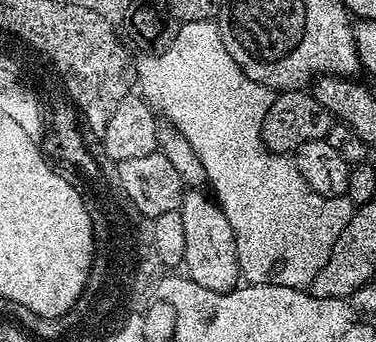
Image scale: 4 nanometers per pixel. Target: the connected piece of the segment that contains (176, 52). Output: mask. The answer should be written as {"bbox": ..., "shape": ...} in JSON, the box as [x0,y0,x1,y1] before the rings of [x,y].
{"bbox":[135,19,355,289],"shape":[[[208,19],[207,21],[191,21],[190,23],[180,24],[177,28],[175,41],[171,41],[171,45],[167,45],[167,49],[156,53],[145,53],[140,58],[135,63],[137,68],[136,82],[139,84],[139,91],[140,87],[142,91],[140,91],[140,94],[145,102],[153,108],[154,112],[160,113],[162,116],[165,114],[173,122],[170,123],[172,130],[179,132],[189,142],[191,149],[195,149],[195,153],[205,170],[208,186],[213,186],[211,191],[216,198],[217,204],[221,206],[223,213],[227,213],[227,221],[231,221],[231,229],[235,233],[235,249],[239,257],[241,279],[246,284],[254,287],[259,285],[279,285],[280,287],[308,289],[315,281],[315,277],[319,277],[319,269],[323,269],[323,265],[327,265],[327,261],[333,252],[335,241],[339,241],[339,233],[343,233],[343,229],[347,229],[355,210],[355,204],[343,195],[332,199],[315,193],[315,189],[311,189],[311,185],[307,185],[307,181],[303,181],[303,173],[299,173],[296,162],[289,155],[277,155],[274,151],[266,149],[265,142],[261,136],[261,123],[265,119],[267,109],[274,101],[274,96],[271,94],[270,88],[261,83],[251,81],[251,77],[247,77],[243,73],[243,69],[233,60],[231,53],[227,53],[227,45],[223,45],[221,28],[214,20]]]}

